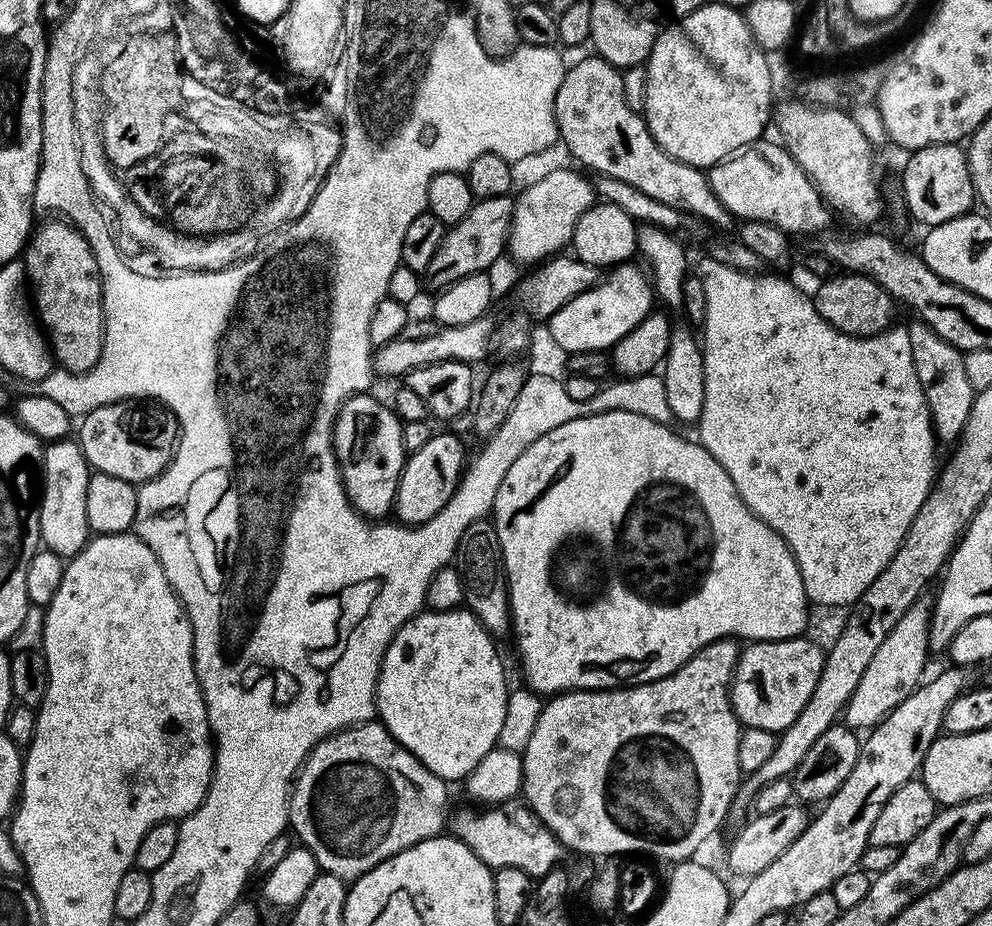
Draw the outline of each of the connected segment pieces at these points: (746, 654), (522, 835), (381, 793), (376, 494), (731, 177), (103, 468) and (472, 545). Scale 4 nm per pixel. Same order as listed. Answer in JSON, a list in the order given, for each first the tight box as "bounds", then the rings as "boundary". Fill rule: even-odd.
[{"bounds":[732,635,825,733],"boundary":[[[803,635],[792,640],[753,640],[739,649],[732,675],[732,708],[744,728],[781,733],[802,714],[810,694],[821,687],[824,676],[825,649]]]},{"bounds":[450,802,566,878],"boundary":[[[505,802],[488,806],[484,812],[464,808],[456,817],[451,817],[450,832],[461,840],[476,857],[490,869],[517,867],[531,878],[542,878],[561,863],[560,855],[566,852],[560,839],[545,827],[531,808],[523,802]]]},{"bounds":[288,722,449,882],"boundary":[[[365,722],[363,724],[353,724],[351,728],[341,728],[340,731],[327,736],[325,740],[320,740],[311,750],[300,766],[295,780],[292,781],[290,795],[288,798],[288,822],[291,831],[296,831],[296,836],[303,847],[314,854],[316,866],[320,872],[334,874],[340,880],[351,882],[357,880],[362,874],[366,874],[374,866],[381,864],[386,858],[414,846],[418,842],[428,840],[432,836],[441,835],[446,828],[446,816],[444,811],[448,808],[448,788],[449,785],[422,763],[414,754],[410,754],[396,739],[389,734],[388,729],[379,722]]]},{"bounds":[332,394,406,518],"boundary":[[[372,394],[351,396],[340,407],[340,413],[332,424],[332,450],[336,453],[336,465],[340,467],[340,481],[344,484],[344,493],[353,508],[365,518],[384,518],[387,517],[384,516],[387,512],[389,515],[393,511],[398,482],[406,459],[402,421],[388,404],[387,406],[382,401],[375,400]]]},{"bounds":[706,138,833,234],"boundary":[[[761,138],[707,169],[706,175],[718,202],[722,202],[731,216],[741,221],[770,222],[789,234],[815,234],[832,224],[833,213],[783,143],[771,144]]]},{"bounds":[78,402,178,485],"boundary":[[[121,402],[119,404],[103,404],[97,408],[90,408],[87,412],[83,413],[81,422],[78,424],[78,432],[80,428],[80,436],[78,435],[78,443],[82,454],[86,458],[89,469],[101,472],[102,474],[114,474],[114,478],[122,478],[126,482],[134,485],[141,485],[146,480],[152,480],[167,468],[168,463],[172,461],[173,455],[176,451],[176,441],[178,439],[178,425],[176,422],[176,415],[168,408],[165,408],[155,402]]]},{"bounds":[454,519,510,638],"boundary":[[[487,519],[474,522],[462,534],[456,547],[454,567],[462,578],[462,592],[467,611],[474,613],[482,627],[493,637],[500,638],[510,628],[508,590],[497,568],[498,545],[493,525]],[[496,564],[496,568],[495,568]],[[497,572],[497,573],[496,573]]]}]

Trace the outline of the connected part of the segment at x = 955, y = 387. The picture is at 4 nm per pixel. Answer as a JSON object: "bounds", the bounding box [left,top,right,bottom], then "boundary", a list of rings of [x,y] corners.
{"bounds":[907,320,976,443],"boundary":[[[914,320],[914,323],[907,325],[907,330],[910,334],[914,370],[931,410],[937,439],[941,443],[955,443],[964,431],[966,418],[969,417],[970,406],[976,393],[966,377],[964,354],[934,333],[924,321]]]}

